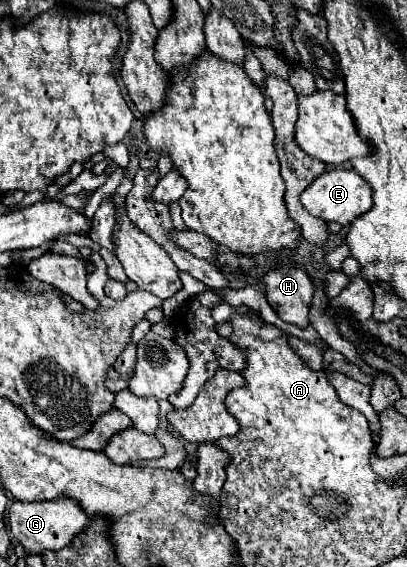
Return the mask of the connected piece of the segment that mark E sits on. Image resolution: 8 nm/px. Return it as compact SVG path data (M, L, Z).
M333 169L333 171L321 173L321 177L317 177L301 193L301 203L313 217L319 217L323 221L337 221L343 227L347 227L355 217L371 209L373 205L371 197L373 197L371 187L367 185L367 181L363 181L363 177L359 177L359 173L355 173L353 169Z

